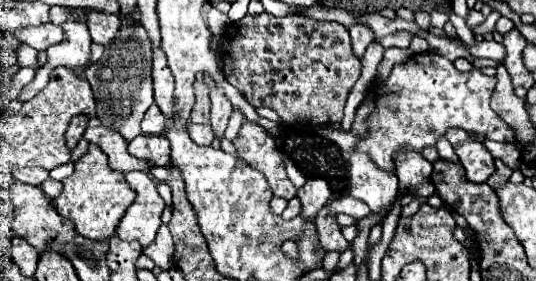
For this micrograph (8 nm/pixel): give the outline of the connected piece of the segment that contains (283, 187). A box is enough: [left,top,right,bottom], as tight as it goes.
[232,121,296,201]

